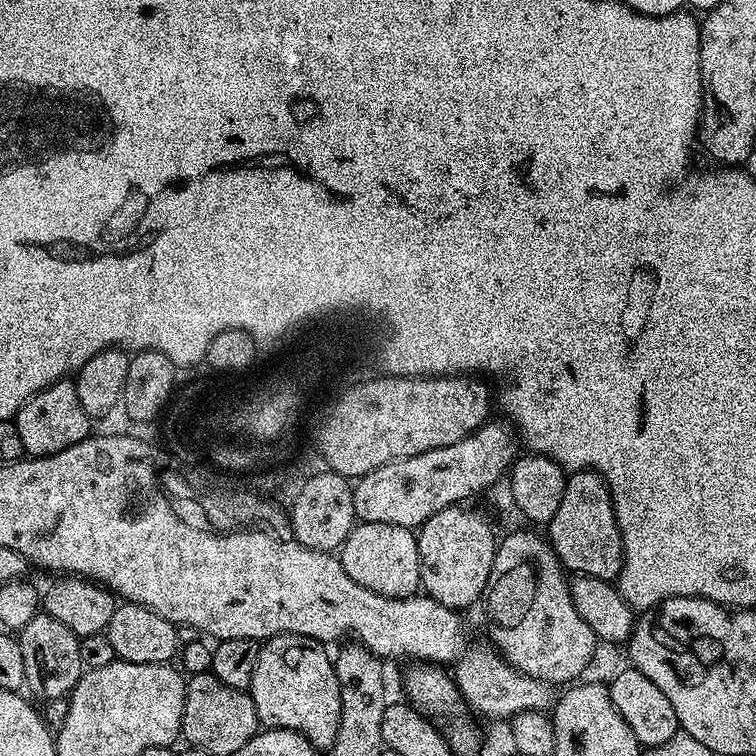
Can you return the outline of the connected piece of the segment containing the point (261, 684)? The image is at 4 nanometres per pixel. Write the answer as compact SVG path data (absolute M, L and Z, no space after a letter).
M269 636L260 644L258 662L254 670L250 695L261 725L265 729L285 728L307 738L317 750L331 750L334 738L338 738L340 725L340 687L336 677L336 666L333 657L319 640L308 636Z

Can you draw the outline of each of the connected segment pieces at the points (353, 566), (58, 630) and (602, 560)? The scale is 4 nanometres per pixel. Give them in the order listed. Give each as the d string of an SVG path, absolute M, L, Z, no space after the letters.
M357 523L356 527L346 538L343 548L339 549L338 559L340 565L366 590L374 590L383 596L398 598L399 596L414 596L421 591L420 582L420 555L418 554L417 533L410 528L394 526L393 524L365 524Z
M38 614L34 618L30 618L30 622L26 622L24 628L19 629L18 639L22 646L22 662L26 666L26 674L24 675L27 687L32 687L32 692L40 700L60 700L63 701L76 688L76 683L80 681L80 677L84 675L86 669L82 662L82 654L80 653L80 637L72 633L66 626L62 626L62 622L58 622L58 618L47 614Z
M573 472L565 479L558 514L546 526L546 536L556 557L569 573L593 576L612 582L624 564L624 543L614 514L608 484L597 472Z

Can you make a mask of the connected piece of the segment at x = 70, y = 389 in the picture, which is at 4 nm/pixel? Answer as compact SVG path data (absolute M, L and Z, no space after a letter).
M71 379L55 380L47 388L30 397L17 410L14 423L18 430L18 438L22 438L22 446L29 457L53 456L78 442L88 439L93 431L93 417L82 410L82 402L78 399L78 390Z

